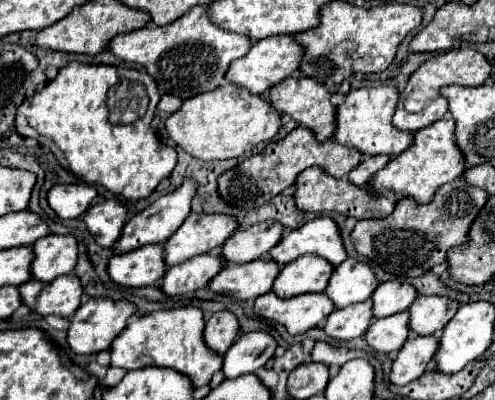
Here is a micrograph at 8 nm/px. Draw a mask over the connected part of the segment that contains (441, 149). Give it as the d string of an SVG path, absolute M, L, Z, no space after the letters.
M449 115L447 119L439 119L437 123L425 127L423 131L417 131L413 145L401 155L397 155L377 175L373 175L371 189L375 193L397 193L401 197L415 197L417 203L429 203L429 199L433 199L435 191L441 185L461 177L465 171L465 157L461 155L461 149L453 139L453 131L455 123L453 117Z

